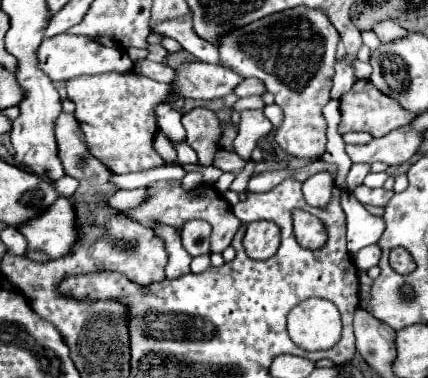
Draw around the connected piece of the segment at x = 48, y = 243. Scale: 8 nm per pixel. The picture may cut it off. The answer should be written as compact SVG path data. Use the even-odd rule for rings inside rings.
M60 197L44 217L36 217L36 221L22 225L20 233L28 239L28 249L44 251L50 259L60 259L72 253L74 245L80 241L72 201Z

